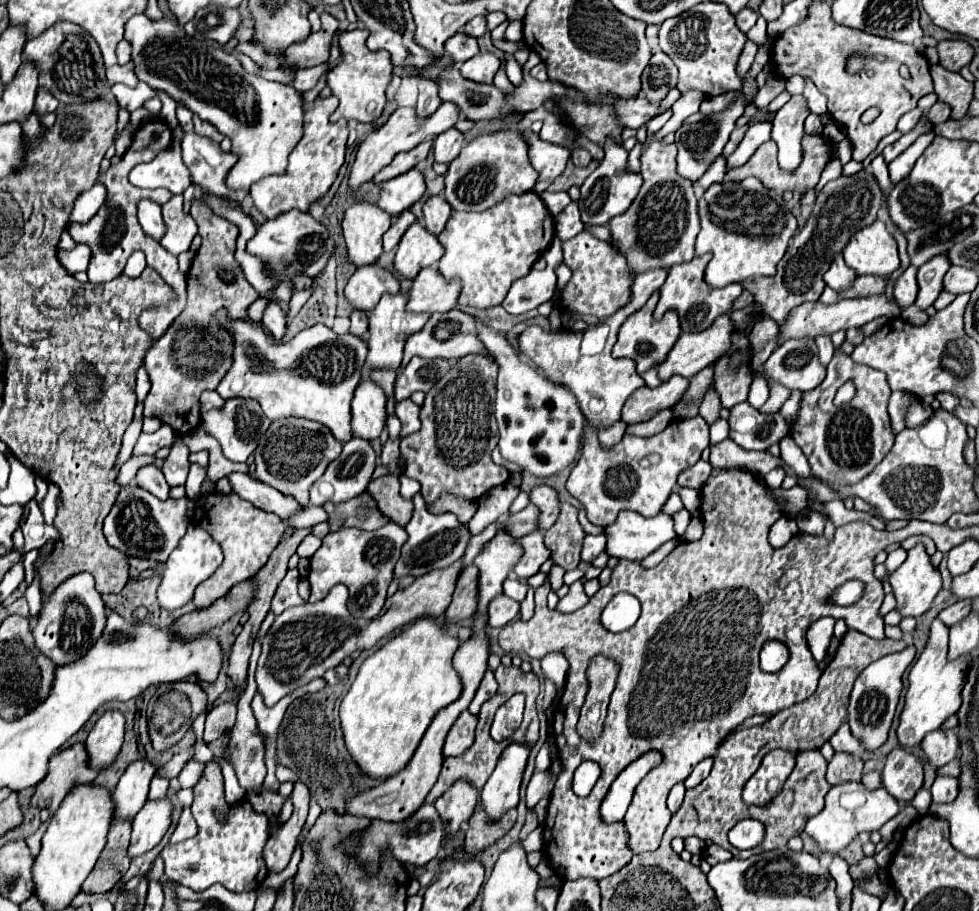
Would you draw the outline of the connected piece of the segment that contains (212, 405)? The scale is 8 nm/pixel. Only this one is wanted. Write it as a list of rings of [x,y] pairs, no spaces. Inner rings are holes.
[[[204,392],[202,394],[202,406],[200,412],[210,412],[210,410],[220,410],[224,408],[224,400],[220,400],[220,396],[216,392]]]

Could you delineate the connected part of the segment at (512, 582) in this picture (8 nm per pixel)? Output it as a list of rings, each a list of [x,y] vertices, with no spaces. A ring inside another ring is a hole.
[[[514,576],[506,578],[506,582],[502,584],[502,592],[504,592],[508,598],[516,600],[516,602],[522,602],[522,600],[524,600],[526,590],[528,590],[528,584],[524,584],[524,582],[516,580]]]

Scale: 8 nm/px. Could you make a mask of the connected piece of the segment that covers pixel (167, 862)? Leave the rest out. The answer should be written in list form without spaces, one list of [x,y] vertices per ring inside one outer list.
[[[216,762],[206,764],[202,780],[194,786],[192,814],[198,824],[198,834],[190,840],[168,844],[162,850],[166,878],[192,888],[194,892],[202,892],[212,884],[222,884],[230,892],[260,888],[268,874],[262,858],[264,842],[268,840],[268,818],[266,814],[256,814],[248,800],[234,806],[226,804],[224,780]]]

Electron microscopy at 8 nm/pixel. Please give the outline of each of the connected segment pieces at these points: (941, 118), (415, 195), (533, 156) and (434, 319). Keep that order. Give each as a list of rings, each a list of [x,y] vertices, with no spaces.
[[[936,102],[932,108],[930,108],[930,112],[928,112],[928,120],[932,122],[932,124],[942,124],[942,122],[946,122],[950,118],[950,106],[948,104],[942,104],[942,102]]]
[[[412,168],[398,178],[392,178],[382,184],[382,198],[378,206],[390,216],[398,216],[418,202],[424,194],[424,174],[422,168]]]
[[[529,128],[525,133],[530,162],[536,168],[536,172],[540,174],[538,180],[554,180],[566,168],[571,150],[568,150],[566,146],[556,146],[556,144],[548,144],[548,142],[536,144],[538,134],[533,133]]]
[[[450,310],[446,314],[432,314],[430,320],[424,324],[424,328],[416,334],[412,334],[408,340],[406,340],[406,346],[404,346],[404,360],[400,364],[400,370],[410,362],[412,356],[420,356],[420,358],[444,358],[444,360],[458,360],[458,358],[464,358],[468,354],[478,354],[478,352],[486,352],[484,346],[480,346],[480,340],[476,338],[476,332],[474,328],[478,326],[480,322],[474,320],[472,316],[460,312],[460,310]]]

